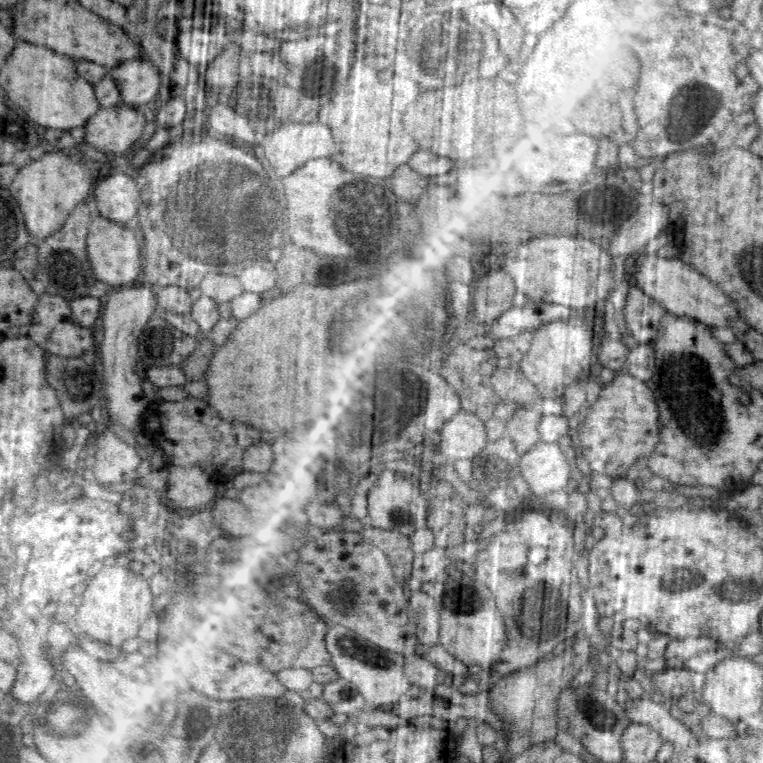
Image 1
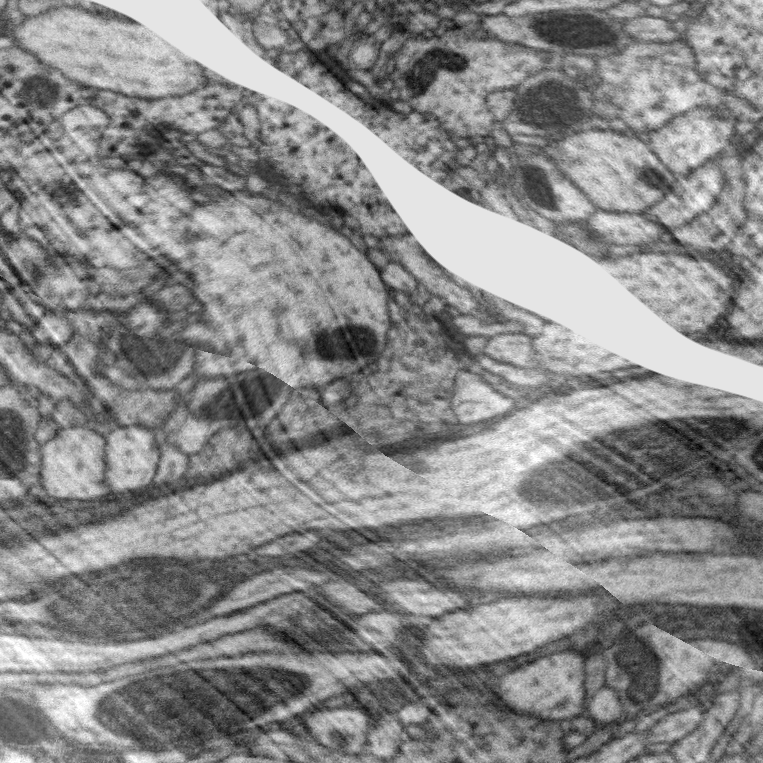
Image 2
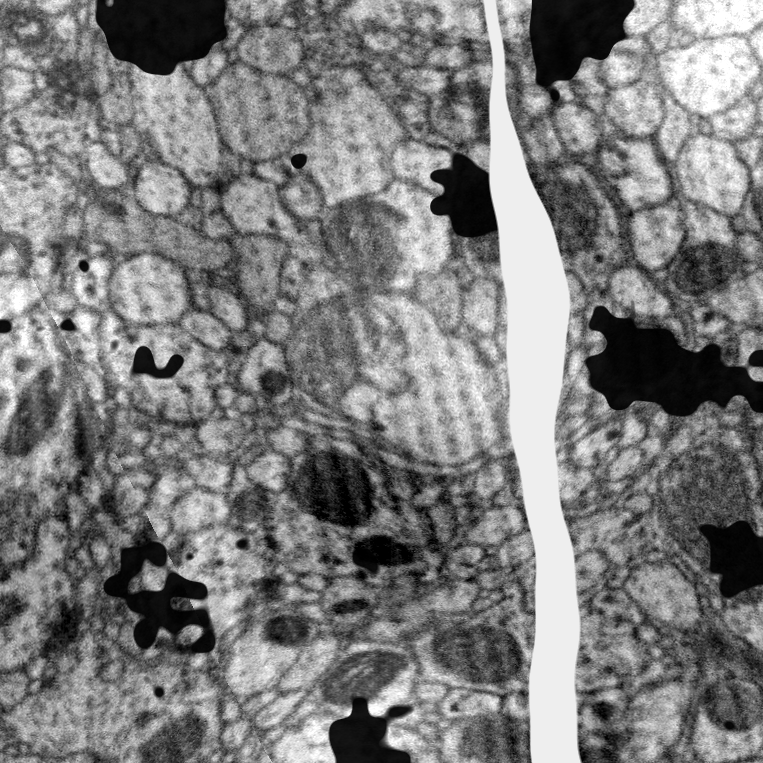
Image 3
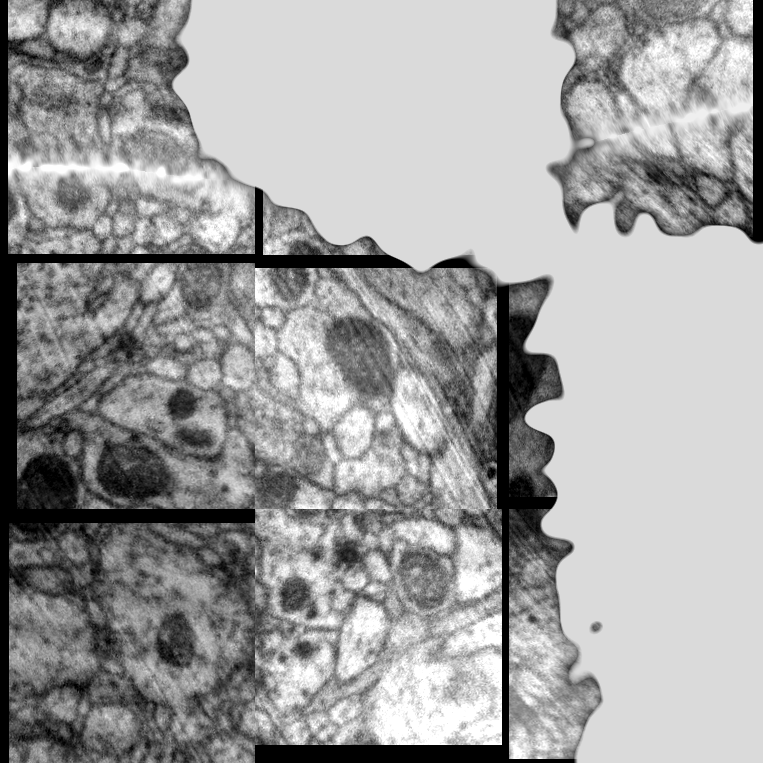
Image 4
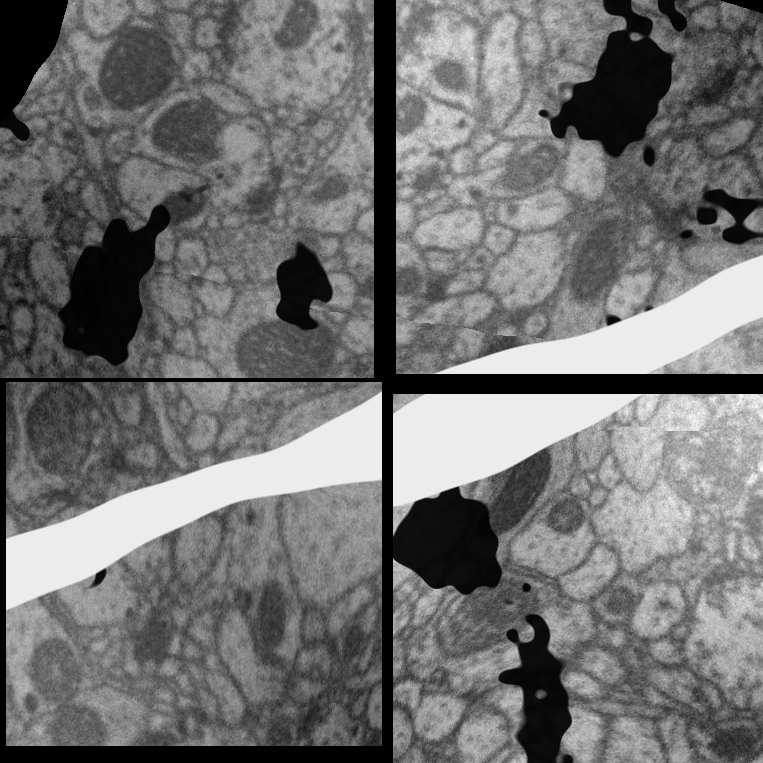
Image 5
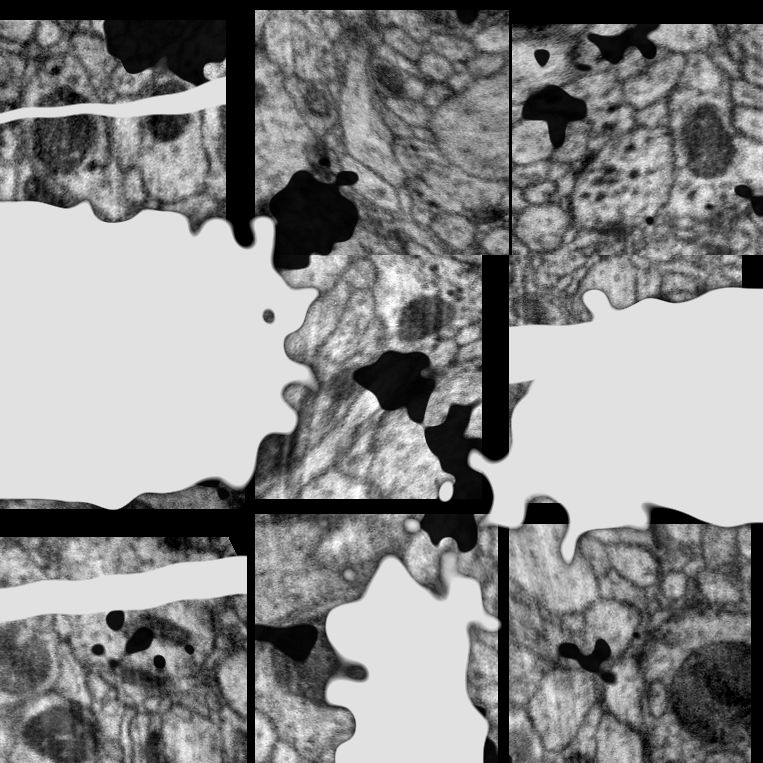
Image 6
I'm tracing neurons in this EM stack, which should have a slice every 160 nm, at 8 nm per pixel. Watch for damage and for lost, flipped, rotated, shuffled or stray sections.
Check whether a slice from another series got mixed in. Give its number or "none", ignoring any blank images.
2

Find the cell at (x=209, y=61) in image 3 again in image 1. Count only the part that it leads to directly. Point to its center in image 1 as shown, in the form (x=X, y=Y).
(x=510, y=34)

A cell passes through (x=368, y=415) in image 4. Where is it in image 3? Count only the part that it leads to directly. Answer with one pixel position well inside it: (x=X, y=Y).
(x=268, y=471)

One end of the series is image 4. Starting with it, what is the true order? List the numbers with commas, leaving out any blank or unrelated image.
4, 5, 6, 1, 3

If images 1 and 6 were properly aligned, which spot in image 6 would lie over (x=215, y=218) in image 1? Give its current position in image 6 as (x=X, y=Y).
(x=723, y=699)

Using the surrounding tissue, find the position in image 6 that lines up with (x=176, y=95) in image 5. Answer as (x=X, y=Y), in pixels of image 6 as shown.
(x=47, y=689)

